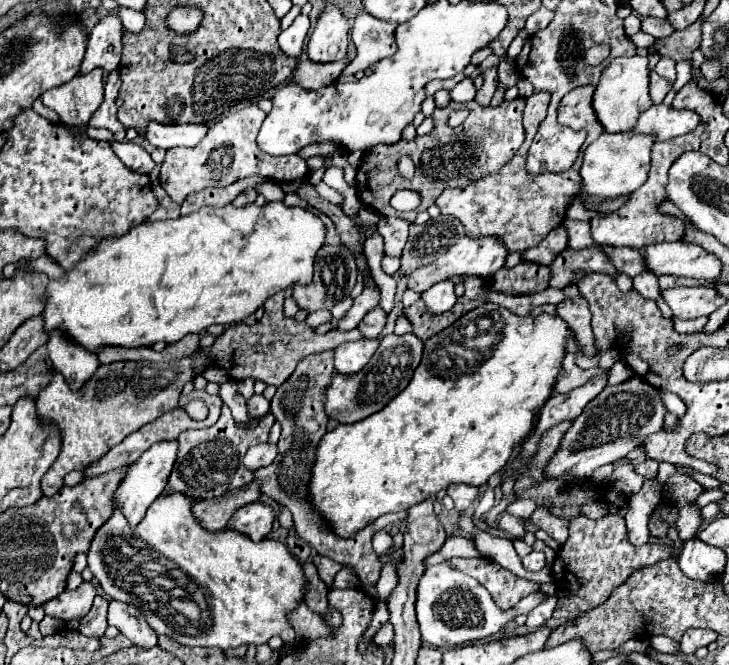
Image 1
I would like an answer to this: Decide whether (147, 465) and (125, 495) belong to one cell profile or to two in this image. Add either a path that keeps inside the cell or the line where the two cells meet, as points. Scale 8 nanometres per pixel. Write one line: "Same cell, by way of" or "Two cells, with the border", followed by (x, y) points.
Same cell, by way of (137, 478)

